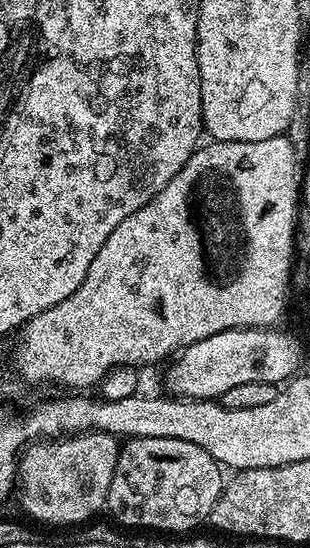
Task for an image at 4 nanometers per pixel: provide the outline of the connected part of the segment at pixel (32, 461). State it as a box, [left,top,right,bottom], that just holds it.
[17,431,120,525]

